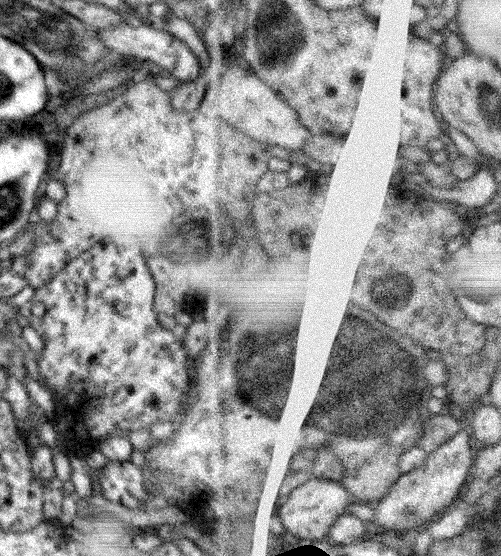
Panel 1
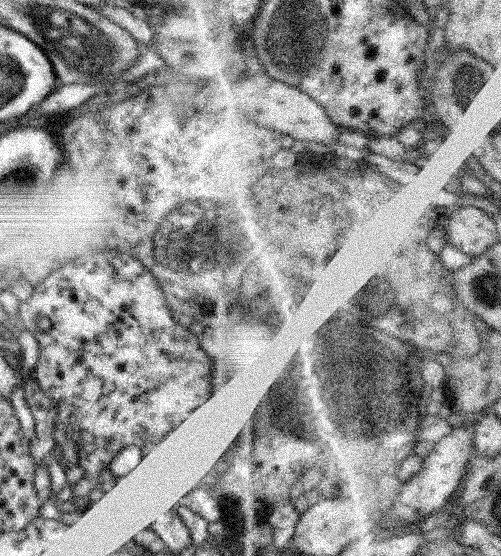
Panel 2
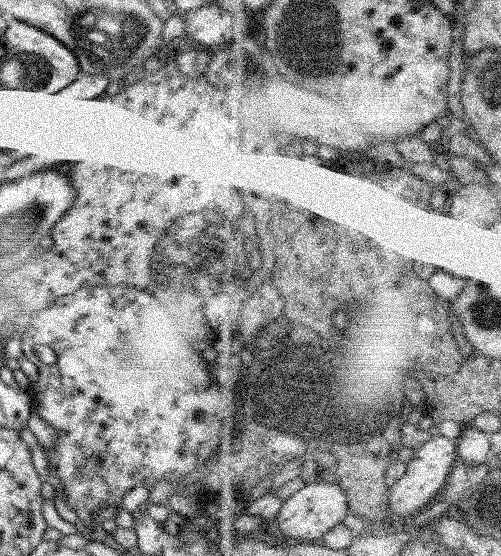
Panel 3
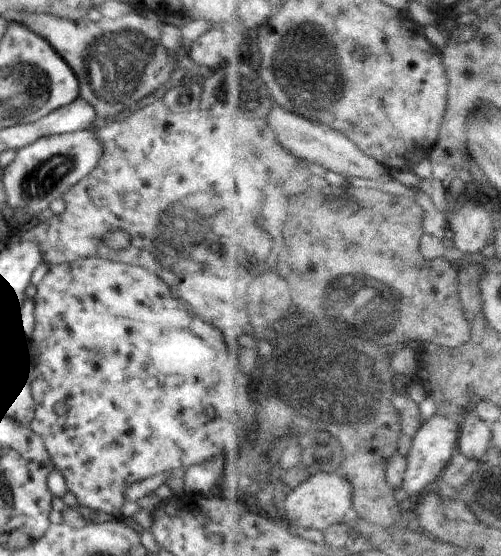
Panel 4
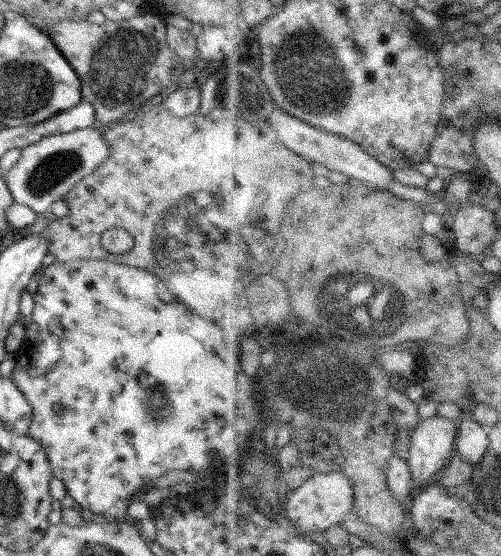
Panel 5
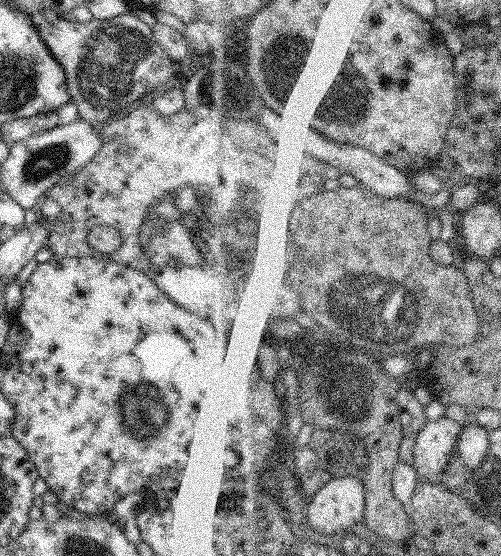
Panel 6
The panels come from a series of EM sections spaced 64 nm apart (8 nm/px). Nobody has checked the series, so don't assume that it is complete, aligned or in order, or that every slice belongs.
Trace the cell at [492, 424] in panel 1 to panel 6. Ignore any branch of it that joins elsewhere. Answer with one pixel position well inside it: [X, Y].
[476, 446]

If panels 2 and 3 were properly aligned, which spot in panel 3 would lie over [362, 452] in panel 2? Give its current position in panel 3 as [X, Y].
[351, 459]

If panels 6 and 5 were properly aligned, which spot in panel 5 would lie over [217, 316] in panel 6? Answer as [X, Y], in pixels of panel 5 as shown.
[226, 319]

